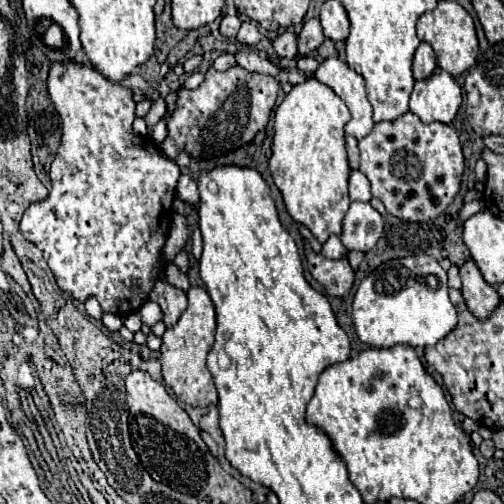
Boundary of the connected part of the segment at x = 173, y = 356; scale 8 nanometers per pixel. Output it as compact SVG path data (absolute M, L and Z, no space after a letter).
M190 288L188 290L188 308L176 322L176 326L168 328L162 336L162 348L160 348L160 362L162 362L162 374L164 382L174 390L174 394L190 406L208 406L218 404L218 392L212 382L212 376L206 368L206 356L212 348L216 332L216 310L214 304L204 288Z

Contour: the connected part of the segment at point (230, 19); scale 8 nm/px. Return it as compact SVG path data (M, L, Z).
M224 16L220 22L220 34L226 38L236 38L238 30L240 30L240 18L238 16Z

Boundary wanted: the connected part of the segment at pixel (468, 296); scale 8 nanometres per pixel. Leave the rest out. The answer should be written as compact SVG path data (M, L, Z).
M468 258L460 266L460 278L462 278L462 294L464 294L464 300L470 308L470 312L478 320L488 318L488 314L500 304L500 296L498 296L496 288L486 284L486 280L482 278L482 274L480 274L476 262L472 262L472 258Z

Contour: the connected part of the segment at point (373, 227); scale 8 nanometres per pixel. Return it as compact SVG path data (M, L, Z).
M352 202L342 224L340 240L348 250L368 252L376 246L378 238L382 236L382 230L384 220L370 206L370 202Z

